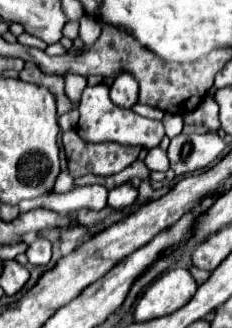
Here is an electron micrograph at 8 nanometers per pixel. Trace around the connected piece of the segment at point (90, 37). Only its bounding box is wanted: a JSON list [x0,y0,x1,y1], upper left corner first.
[79,16,101,50]

